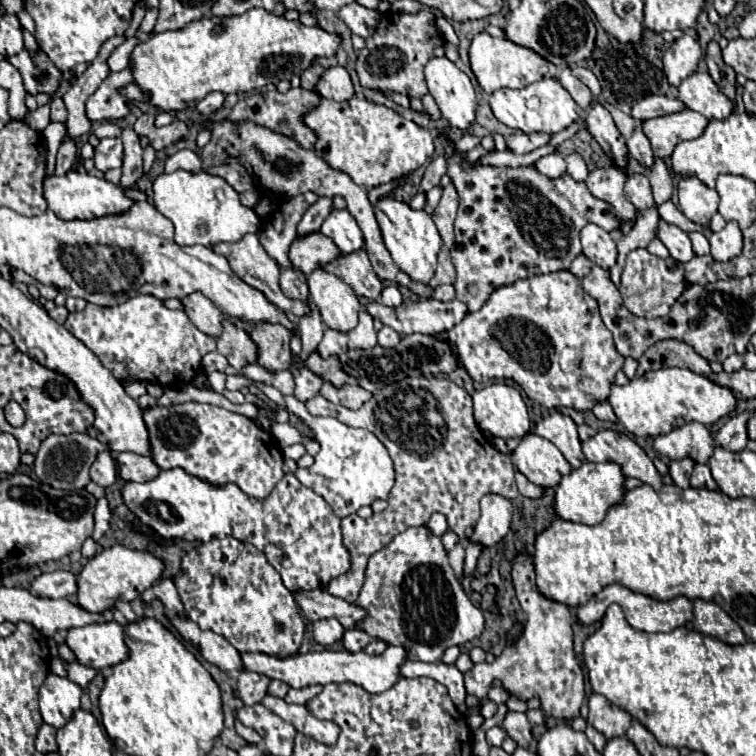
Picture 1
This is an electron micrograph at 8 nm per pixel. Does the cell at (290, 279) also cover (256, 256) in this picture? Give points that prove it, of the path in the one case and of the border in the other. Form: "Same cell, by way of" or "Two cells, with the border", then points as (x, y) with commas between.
Two cells, with the border (281, 268), (279, 284), (280, 289), (282, 289), (282, 293), (284, 293), (286, 297), (292, 299), (301, 299), (302, 301), (307, 301)

